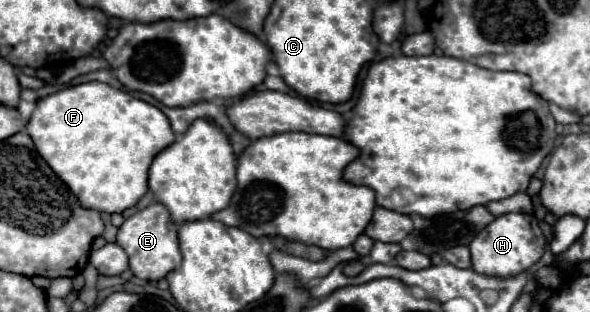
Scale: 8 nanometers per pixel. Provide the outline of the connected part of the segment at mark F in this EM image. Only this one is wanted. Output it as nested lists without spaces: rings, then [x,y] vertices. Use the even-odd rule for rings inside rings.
[[[86,82],[64,88],[38,100],[26,132],[30,134],[38,154],[54,170],[54,174],[70,188],[84,208],[106,214],[132,208],[148,192],[148,168],[158,152],[174,142],[174,132],[168,118],[152,104],[132,98],[128,92],[102,82]]]

